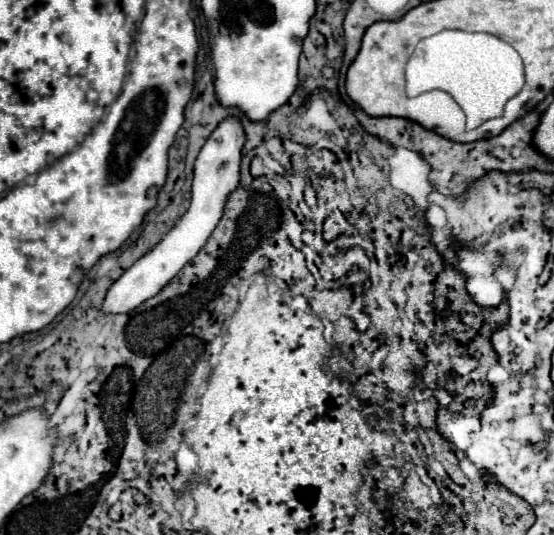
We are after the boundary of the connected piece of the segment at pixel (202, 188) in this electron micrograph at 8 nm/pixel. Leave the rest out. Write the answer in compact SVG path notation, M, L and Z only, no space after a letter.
M226 118L220 122L220 126L210 134L206 144L202 146L196 164L194 164L194 178L192 178L192 198L190 208L174 222L174 226L168 230L168 234L140 260L136 260L108 290L106 300L102 304L104 312L112 314L126 314L132 312L136 306L140 306L144 300L156 296L180 268L190 262L198 250L206 244L208 236L220 222L224 200L236 188L240 182L240 158L242 158L242 146L244 146L244 130L238 118Z

